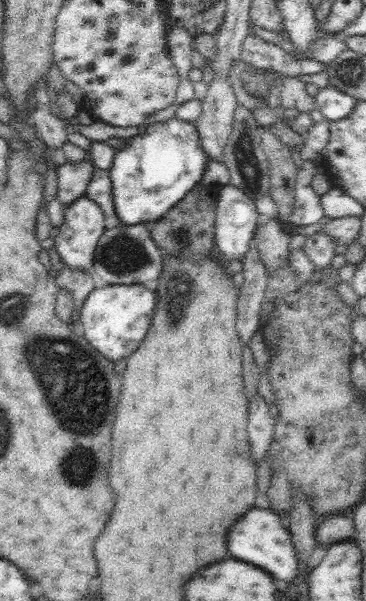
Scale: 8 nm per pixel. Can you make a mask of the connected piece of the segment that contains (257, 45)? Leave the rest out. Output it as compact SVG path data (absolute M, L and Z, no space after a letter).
M253 35L246 37L243 41L240 59L246 63L250 63L250 65L254 65L254 67L273 68L288 77L297 77L303 73L306 75L312 75L313 73L320 73L324 71L324 65L319 61L310 58L299 60L292 54L289 54L284 49L280 48L278 45L272 42L266 42L264 37L259 38Z

